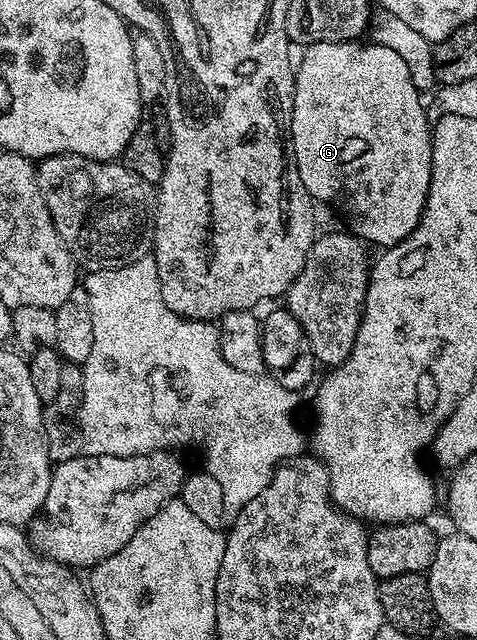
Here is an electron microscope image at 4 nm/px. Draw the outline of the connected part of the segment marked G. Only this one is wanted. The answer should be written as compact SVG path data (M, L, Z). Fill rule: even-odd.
M337 40L336 42L316 42L305 45L302 61L297 61L294 73L294 105L291 112L289 132L290 147L294 154L295 164L300 170L300 182L304 182L304 190L315 201L323 200L326 204L335 204L350 219L349 231L367 245L379 244L379 249L391 248L393 244L404 242L422 217L424 202L428 198L430 179L432 178L432 124L426 121L426 108L422 105L420 90L412 82L412 74L408 74L408 66L404 58L396 54L396 50L388 50L388 46L373 42L355 42L353 40Z

